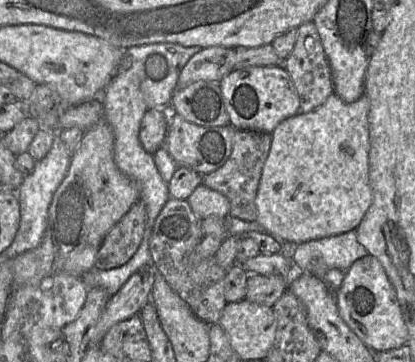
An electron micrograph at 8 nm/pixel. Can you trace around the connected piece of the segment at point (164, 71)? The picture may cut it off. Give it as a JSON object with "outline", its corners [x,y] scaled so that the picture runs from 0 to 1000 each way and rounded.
{"outline":[[[376,119],[301,135],[272,213],[248,251],[251,331],[265,345],[275,373],[275,448],[289,475],[330,514],[335,555],[347,564],[354,588],[347,649],[320,710],[282,740],[224,743],[227,785],[248,796],[265,820],[287,804],[320,754],[366,738],[359,660],[376,599],[410,547],[405,506],[390,494],[369,428],[352,420],[335,390],[340,334],[359,304],[410,296],[439,191],[460,157],[484,138],[482,130],[443,130],[417,119]]]}

